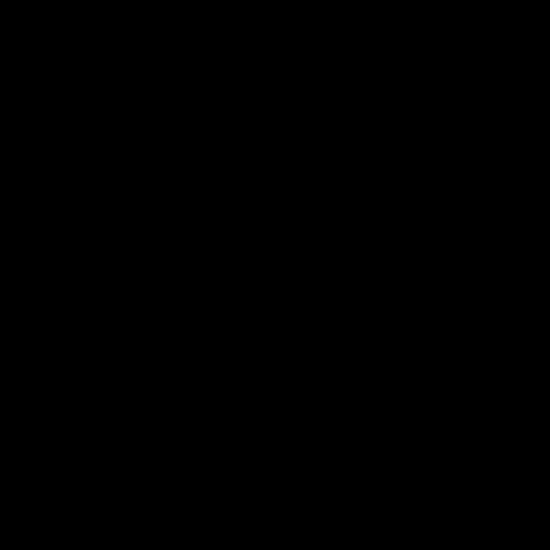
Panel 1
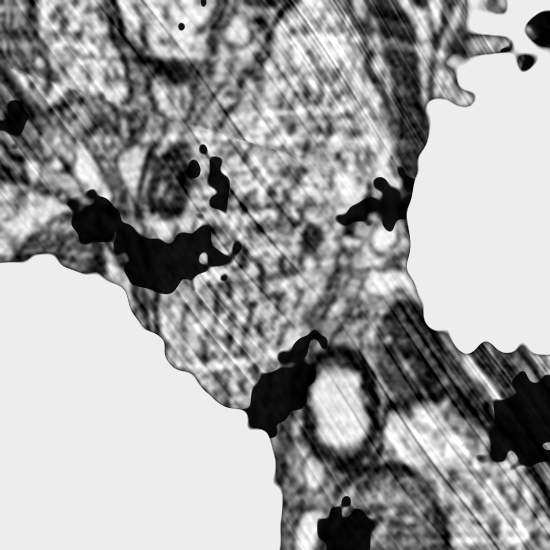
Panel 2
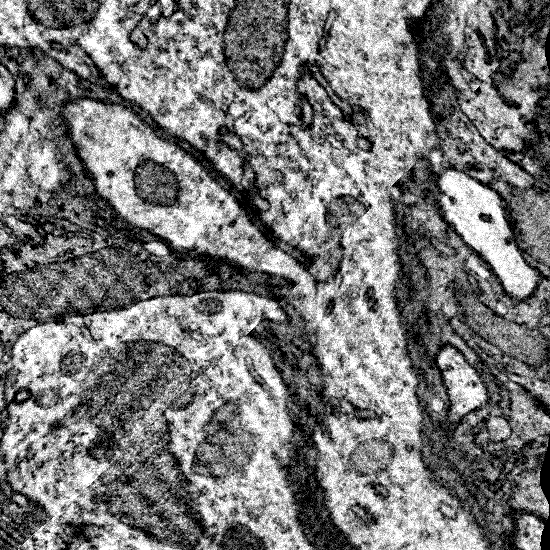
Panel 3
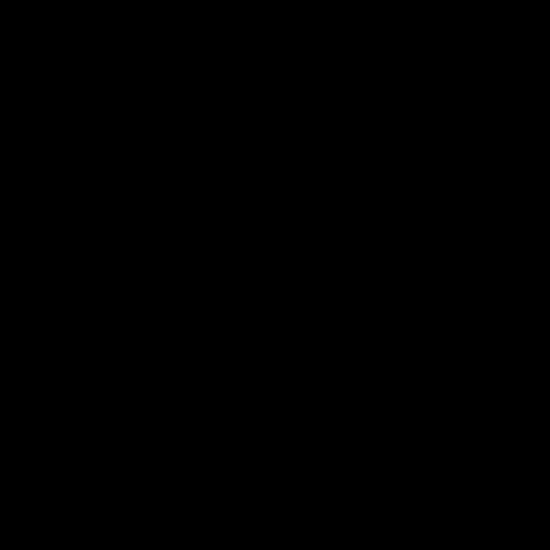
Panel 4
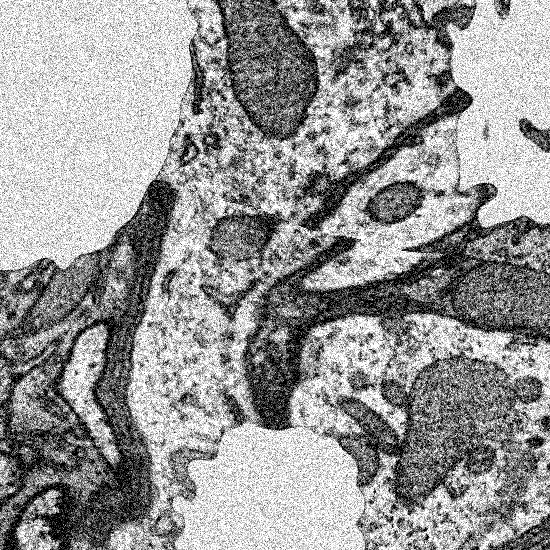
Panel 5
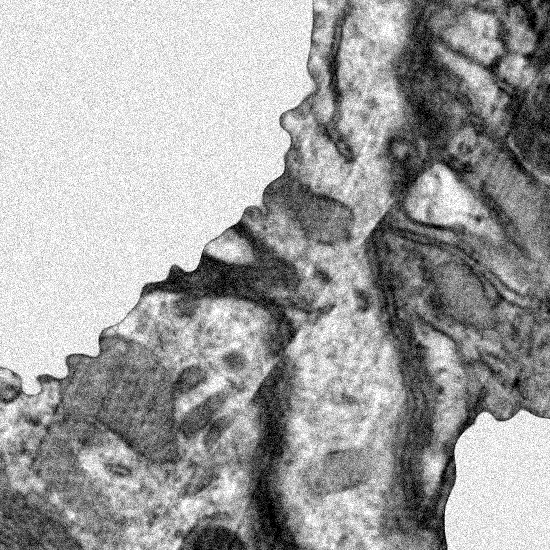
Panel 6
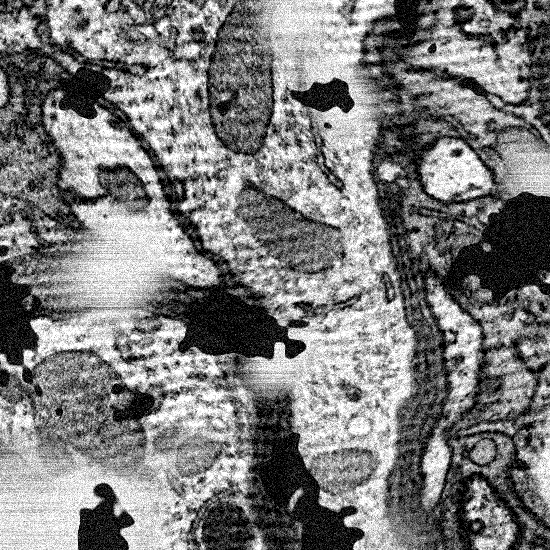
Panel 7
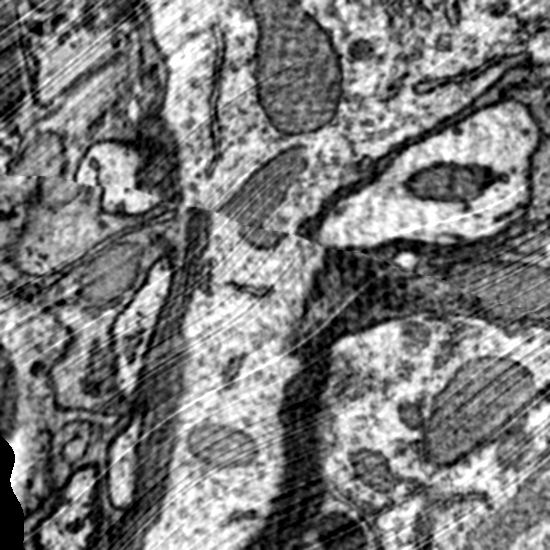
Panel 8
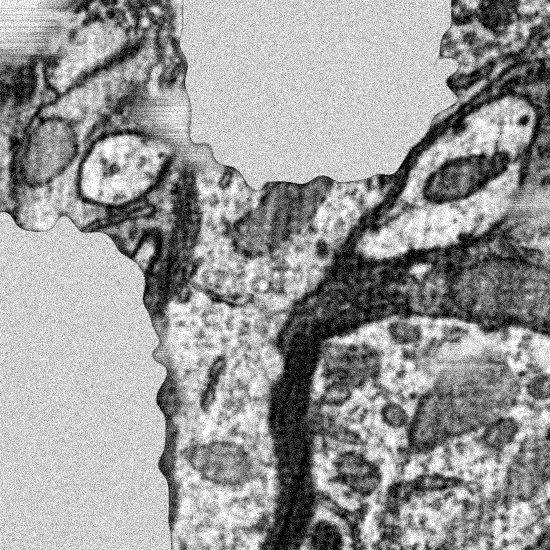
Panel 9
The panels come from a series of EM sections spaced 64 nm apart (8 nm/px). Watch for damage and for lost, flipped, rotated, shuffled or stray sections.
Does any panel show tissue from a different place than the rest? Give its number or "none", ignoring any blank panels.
2

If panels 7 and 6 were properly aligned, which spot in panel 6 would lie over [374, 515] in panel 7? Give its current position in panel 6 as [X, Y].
[366, 518]

